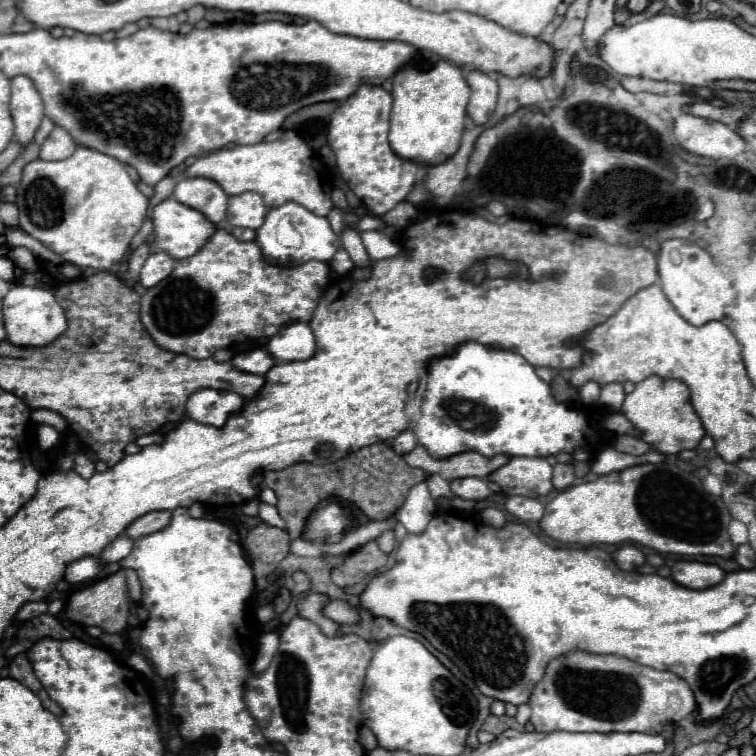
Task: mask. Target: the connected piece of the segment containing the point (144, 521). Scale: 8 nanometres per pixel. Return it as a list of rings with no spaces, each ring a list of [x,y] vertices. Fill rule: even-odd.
[[[152,511],[152,513],[146,513],[140,519],[136,519],[132,525],[128,525],[126,535],[132,537],[132,539],[138,539],[138,537],[156,533],[156,531],[164,529],[170,523],[170,517],[172,517],[170,511]]]

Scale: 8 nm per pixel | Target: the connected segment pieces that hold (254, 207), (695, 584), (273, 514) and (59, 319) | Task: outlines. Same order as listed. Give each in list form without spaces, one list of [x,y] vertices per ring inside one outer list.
[[[240,193],[228,197],[228,223],[232,227],[258,229],[266,217],[268,209],[258,193]]]
[[[676,561],[672,567],[672,581],[688,589],[708,589],[724,579],[724,571],[712,563]]]
[[[258,503],[258,507],[260,507],[260,519],[262,519],[266,525],[278,527],[278,529],[286,529],[286,523],[284,523],[284,519],[278,515],[276,506]]]
[[[12,285],[4,297],[4,327],[8,341],[22,347],[42,347],[66,331],[66,315],[58,305],[54,291],[30,285]]]

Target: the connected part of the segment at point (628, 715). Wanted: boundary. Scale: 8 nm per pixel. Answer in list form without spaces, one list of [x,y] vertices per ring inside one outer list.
[[[574,651],[548,663],[528,705],[532,709],[530,723],[536,731],[656,733],[666,723],[688,717],[696,709],[696,699],[690,685],[672,671],[656,671],[626,657]]]

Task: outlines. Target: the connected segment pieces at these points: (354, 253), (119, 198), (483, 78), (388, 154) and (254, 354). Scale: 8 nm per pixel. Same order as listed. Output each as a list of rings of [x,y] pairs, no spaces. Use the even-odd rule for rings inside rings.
[[[344,227],[344,231],[342,231],[340,237],[342,237],[344,249],[348,251],[348,255],[352,257],[352,261],[354,261],[358,267],[364,267],[364,265],[370,263],[370,257],[368,257],[368,253],[366,253],[364,245],[362,245],[362,239],[360,239],[360,233],[358,233],[358,231],[354,231],[352,227]]]
[[[78,145],[68,159],[30,161],[22,169],[22,179],[16,185],[16,207],[20,211],[20,227],[28,235],[38,239],[42,245],[46,245],[48,249],[52,249],[54,253],[58,253],[68,263],[80,269],[92,267],[98,271],[108,271],[126,257],[132,237],[144,223],[148,197],[138,191],[138,187],[134,185],[134,181],[118,159],[98,153],[96,149]]]
[[[472,71],[466,77],[466,83],[470,85],[468,117],[476,125],[484,125],[494,113],[496,99],[498,99],[498,83],[488,75],[484,75],[482,71]]]
[[[360,85],[354,95],[350,95],[332,113],[328,129],[328,147],[336,155],[336,165],[340,175],[346,179],[348,187],[364,203],[364,207],[374,215],[384,215],[394,209],[414,187],[414,177],[418,167],[412,161],[402,161],[394,155],[388,145],[388,121],[392,109],[392,95],[376,85]]]
[[[254,349],[246,353],[236,353],[230,361],[238,371],[252,373],[252,375],[264,375],[270,365],[274,365],[274,359],[264,349]]]

